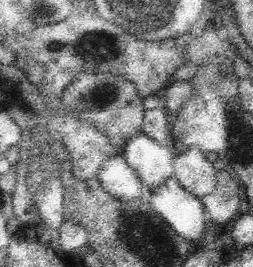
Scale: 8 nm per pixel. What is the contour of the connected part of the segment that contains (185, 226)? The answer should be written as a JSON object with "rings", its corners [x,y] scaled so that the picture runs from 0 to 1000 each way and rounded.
{"rings":[[[688,663],[593,719],[589,745],[605,787],[708,884],[747,899],[787,899],[802,884],[818,828],[802,753],[731,715]]]}

